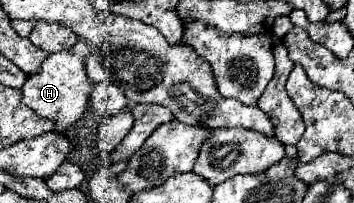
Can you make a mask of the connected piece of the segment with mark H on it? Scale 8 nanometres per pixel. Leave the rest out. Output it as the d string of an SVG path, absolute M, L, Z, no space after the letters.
M80 40L66 50L60 50L56 54L48 54L46 60L40 64L40 70L32 76L28 76L28 80L22 86L22 102L26 106L30 106L38 118L46 118L54 122L54 130L56 134L64 134L70 126L74 126L82 114L88 110L88 100L90 100L90 92L94 90L94 82L86 76L86 58L90 56L88 48L90 44Z

